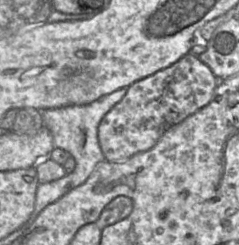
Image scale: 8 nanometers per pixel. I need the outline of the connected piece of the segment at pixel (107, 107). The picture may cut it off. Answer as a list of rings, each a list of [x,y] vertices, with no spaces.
[[[123,87],[86,105],[72,105],[41,110],[46,127],[53,136],[54,146],[68,151],[76,161],[76,167],[63,178],[39,184],[36,201],[29,222],[33,221],[48,205],[54,203],[72,189],[82,185],[95,167],[105,160],[98,139],[98,127],[103,117],[125,96],[128,88]]]

